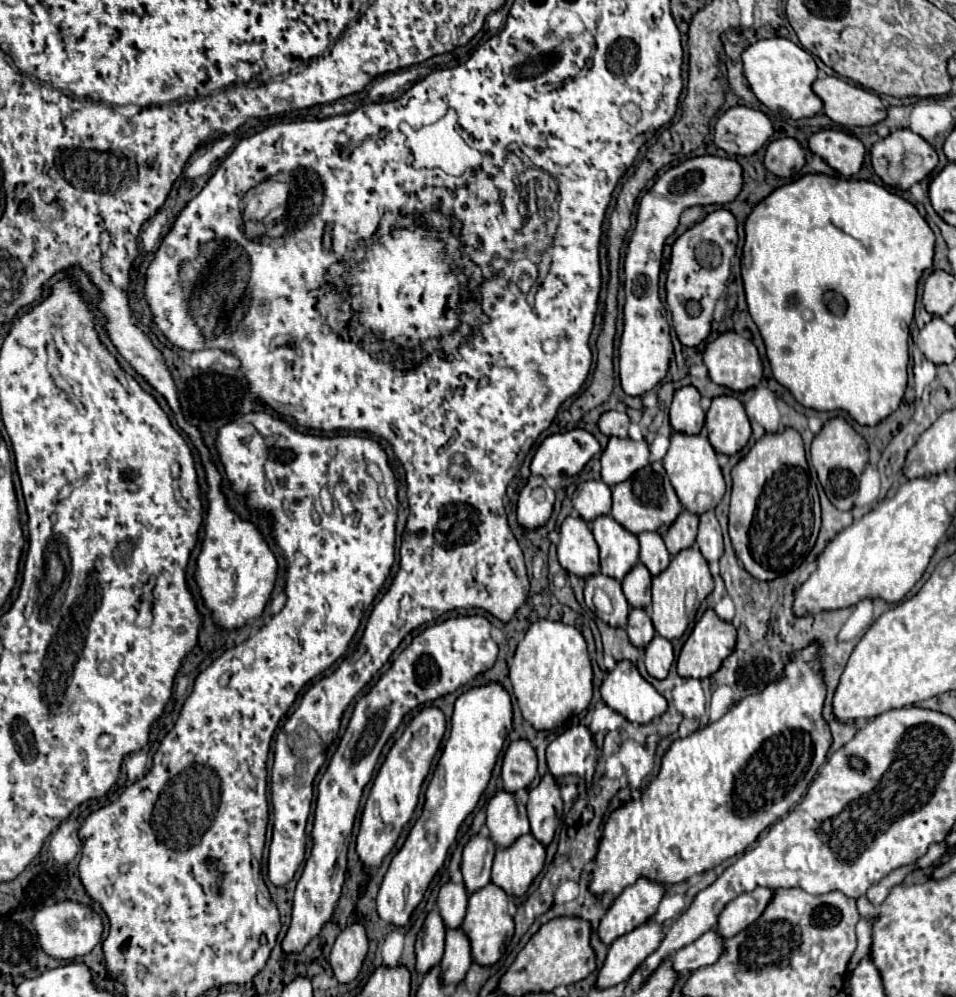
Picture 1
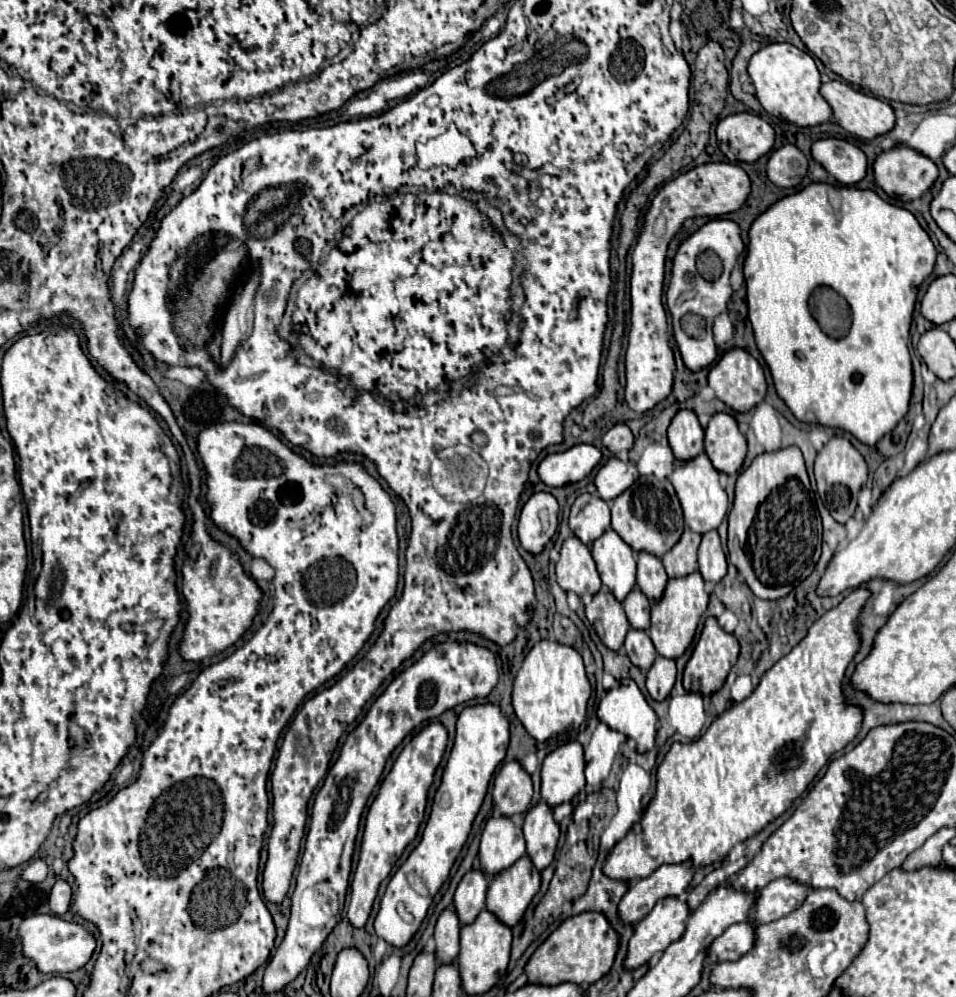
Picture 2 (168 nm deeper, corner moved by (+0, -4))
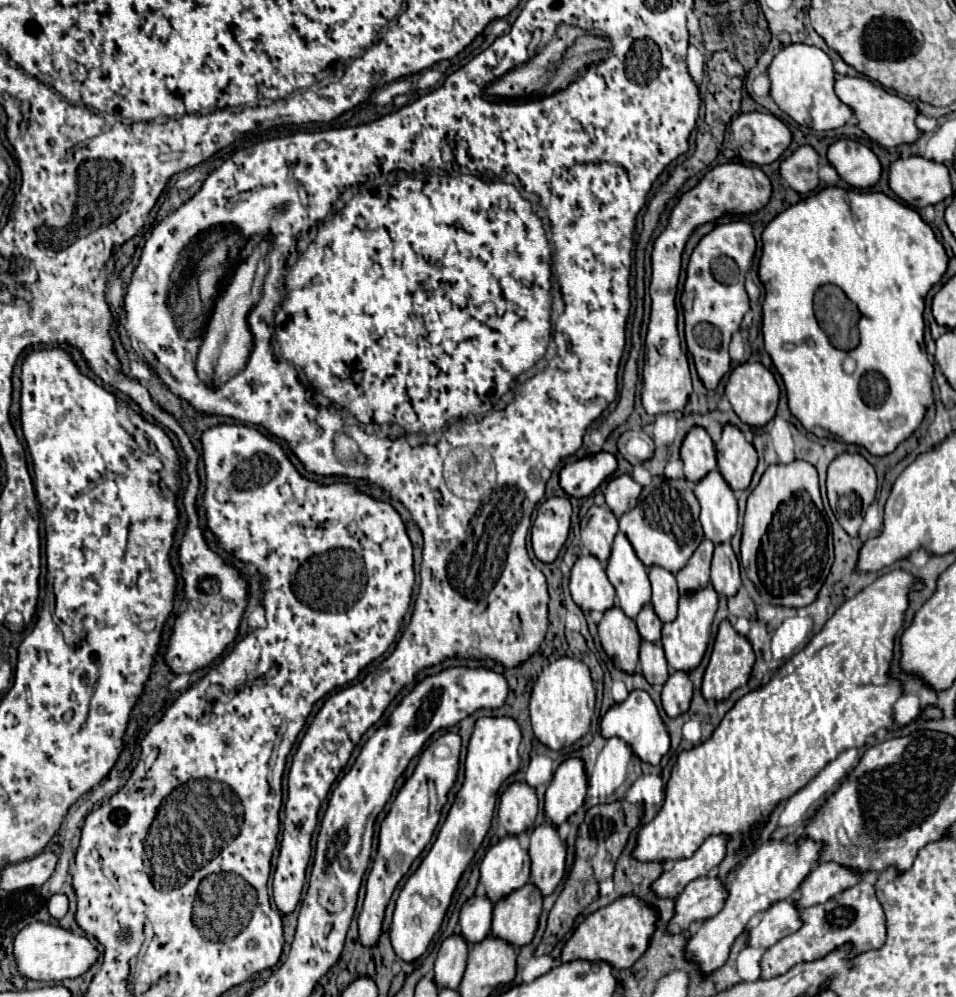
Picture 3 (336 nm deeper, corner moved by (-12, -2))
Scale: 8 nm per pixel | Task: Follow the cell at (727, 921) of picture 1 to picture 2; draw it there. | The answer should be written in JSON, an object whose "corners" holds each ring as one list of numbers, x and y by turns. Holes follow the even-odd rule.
{"corners":[[780,877,768,883,764,889,760,889,756,905,752,909,754,923,756,925,770,923,792,913,796,907,800,907,800,903,804,903,808,891,812,891,812,887,796,883,794,879,788,877]]}

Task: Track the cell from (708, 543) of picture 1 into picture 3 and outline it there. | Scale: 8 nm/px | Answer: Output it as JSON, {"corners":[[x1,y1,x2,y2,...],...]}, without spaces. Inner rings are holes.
{"corners":[[720,543,714,549,714,557,712,557,712,573,710,573,710,583,712,587,730,597,738,591,740,587,740,563,736,553,732,551,730,543]]}

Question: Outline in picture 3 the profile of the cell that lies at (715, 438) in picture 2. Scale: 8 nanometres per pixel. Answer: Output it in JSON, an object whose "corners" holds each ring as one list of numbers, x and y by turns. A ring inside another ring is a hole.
{"corners":[[726,425,716,443,718,469,732,489,746,489,756,469,756,449,736,425]]}

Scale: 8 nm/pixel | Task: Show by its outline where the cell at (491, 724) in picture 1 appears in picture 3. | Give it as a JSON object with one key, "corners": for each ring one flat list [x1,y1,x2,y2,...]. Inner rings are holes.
{"corners":[[480,717,476,721,468,745,468,755,464,761,462,789,458,791,432,849,422,859,420,867,412,873,412,877,408,877,396,899,390,941,400,959,418,959,428,949,434,933,440,929,458,879,466,871,468,863,472,861,476,849,480,847,482,839,490,829,498,789,504,779,508,779,520,767,520,741,520,727,512,717]]}

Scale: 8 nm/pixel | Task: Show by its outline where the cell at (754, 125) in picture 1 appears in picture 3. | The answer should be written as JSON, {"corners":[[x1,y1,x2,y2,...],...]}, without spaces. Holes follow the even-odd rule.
{"corners":[[740,113,732,119,730,131,744,161,766,165,776,161,790,145,790,129,772,113]]}

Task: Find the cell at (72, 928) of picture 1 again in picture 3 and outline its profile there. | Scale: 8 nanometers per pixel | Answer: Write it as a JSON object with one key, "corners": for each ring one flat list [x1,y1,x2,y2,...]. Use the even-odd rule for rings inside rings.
{"corners":[[34,921,26,925,14,939,14,953,20,973,34,981,62,981,68,977,84,975,100,957,98,949,90,943,86,935,76,935,54,923]]}

